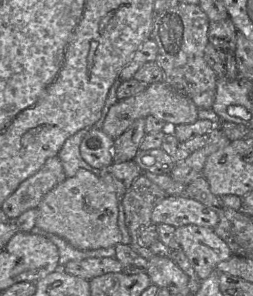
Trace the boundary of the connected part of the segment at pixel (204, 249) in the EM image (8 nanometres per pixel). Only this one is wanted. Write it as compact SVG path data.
M188 224L175 228L175 238L201 280L216 272L217 265L233 255L212 228Z

